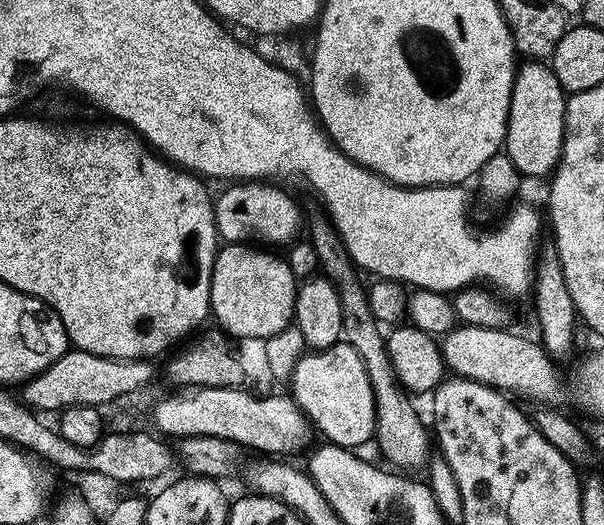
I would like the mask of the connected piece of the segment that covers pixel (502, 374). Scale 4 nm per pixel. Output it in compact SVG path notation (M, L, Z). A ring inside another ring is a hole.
M455 326L453 331L441 336L440 346L447 368L455 376L471 379L489 387L497 387L506 393L516 391L528 399L539 399L542 405L550 405L562 391L555 360L541 342L525 339L514 331L502 327Z

